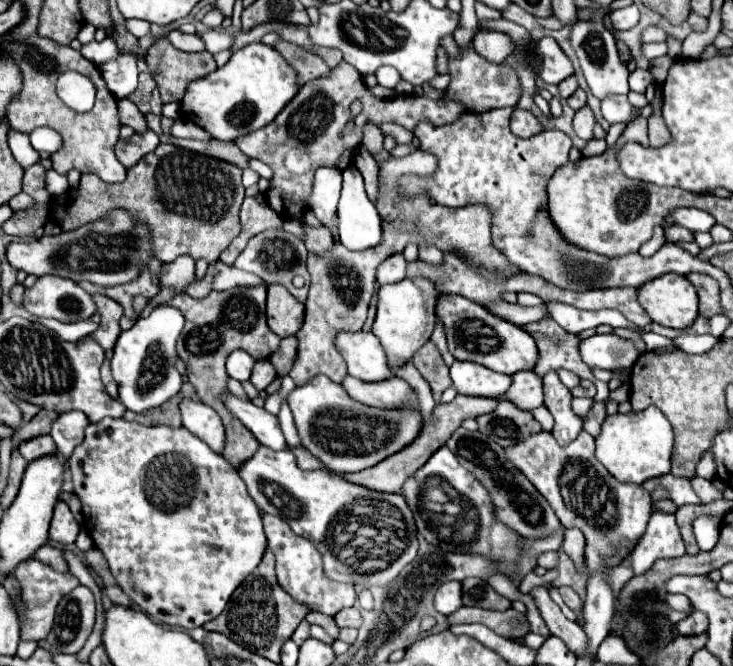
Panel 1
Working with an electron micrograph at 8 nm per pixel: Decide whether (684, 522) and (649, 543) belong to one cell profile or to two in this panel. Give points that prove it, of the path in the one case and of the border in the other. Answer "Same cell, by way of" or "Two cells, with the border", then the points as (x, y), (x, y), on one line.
Two cells, with the border (675, 515), (676, 524), (680, 529), (680, 534), (682, 535), (685, 544), (686, 554)

